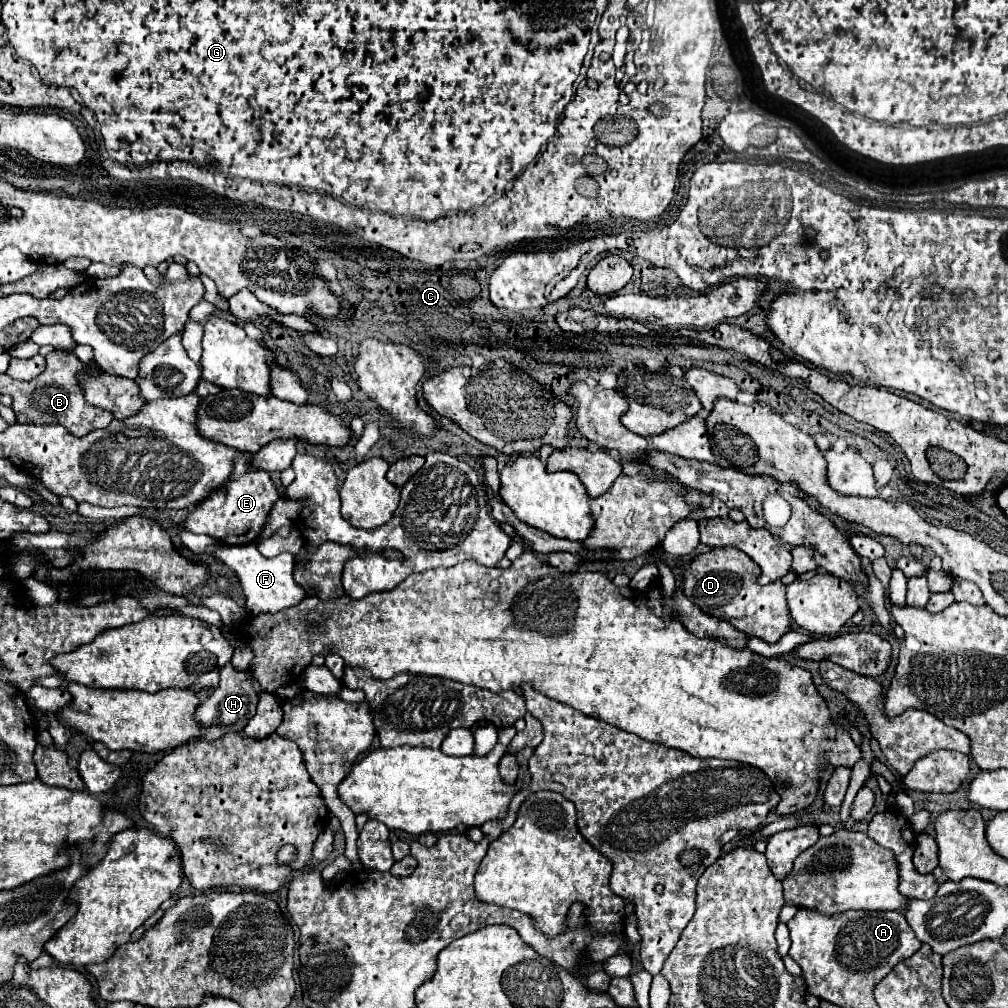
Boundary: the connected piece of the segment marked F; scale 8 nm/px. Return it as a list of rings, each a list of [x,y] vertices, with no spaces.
[[[186,530],[182,532],[182,542],[184,542],[184,546],[188,546],[194,552],[212,552],[212,554],[216,554],[220,562],[224,562],[226,566],[230,566],[238,574],[240,586],[246,594],[246,612],[250,616],[256,616],[258,612],[280,612],[284,608],[290,608],[290,606],[298,604],[306,596],[304,590],[292,578],[294,556],[290,552],[278,554],[276,558],[266,558],[258,552],[254,542],[246,544],[246,546],[228,546],[228,544],[216,546],[210,536],[190,534]]]

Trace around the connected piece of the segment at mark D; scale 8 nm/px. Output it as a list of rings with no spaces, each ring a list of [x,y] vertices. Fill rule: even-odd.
[[[712,548],[710,552],[700,554],[690,562],[684,574],[682,590],[698,608],[702,608],[702,612],[730,622],[740,632],[776,644],[790,624],[786,586],[780,580],[760,586],[756,582],[758,580],[756,576],[758,576],[758,566],[742,550]]]

